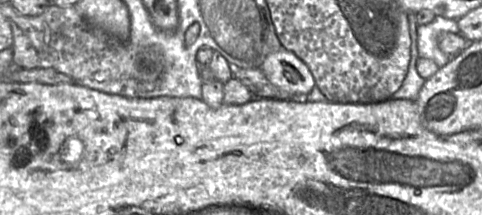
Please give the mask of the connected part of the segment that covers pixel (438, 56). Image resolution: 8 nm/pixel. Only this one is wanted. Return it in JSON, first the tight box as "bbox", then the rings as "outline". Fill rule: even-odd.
{"bbox":[417,16,460,68],"outline":[[[435,16],[432,22],[417,25],[417,46],[419,57],[433,60],[439,68],[446,65],[451,56],[441,51],[438,46],[438,36],[442,32],[460,33],[457,19]]]}

